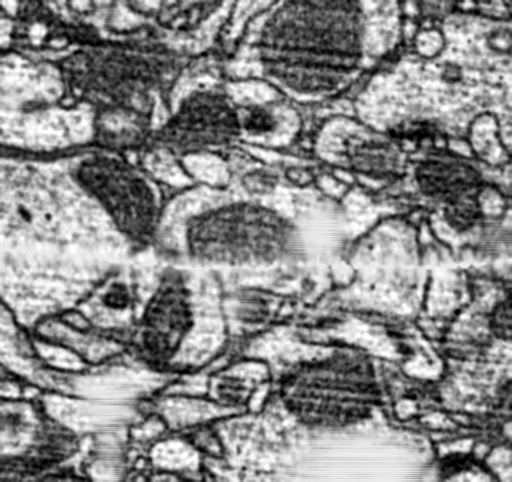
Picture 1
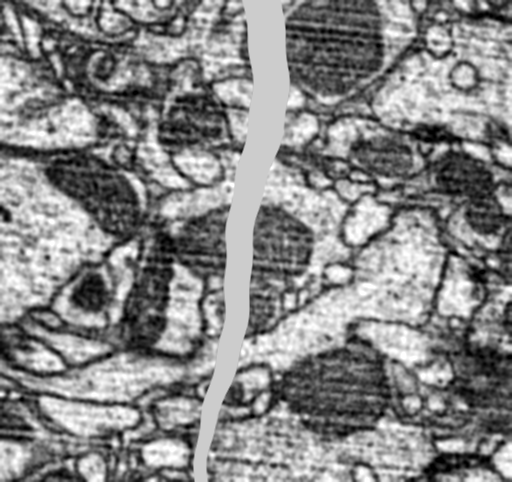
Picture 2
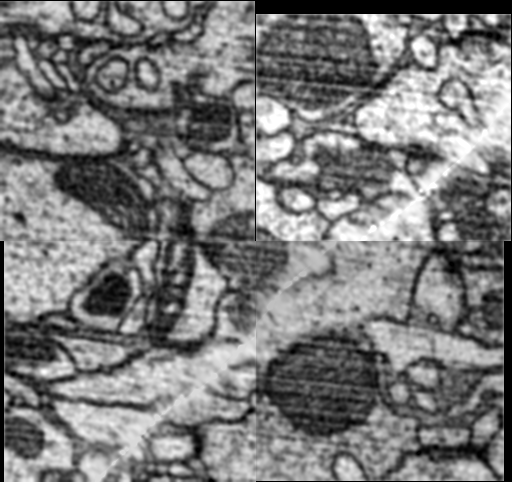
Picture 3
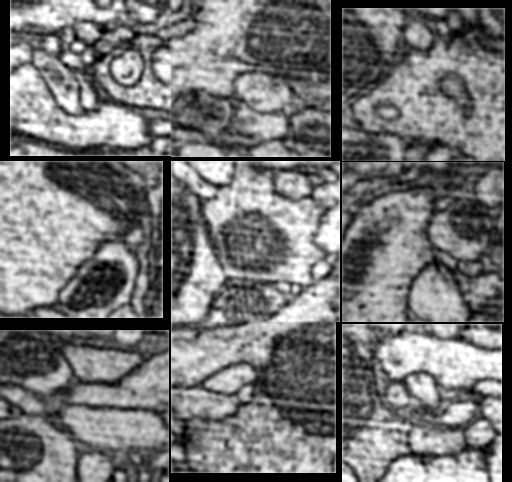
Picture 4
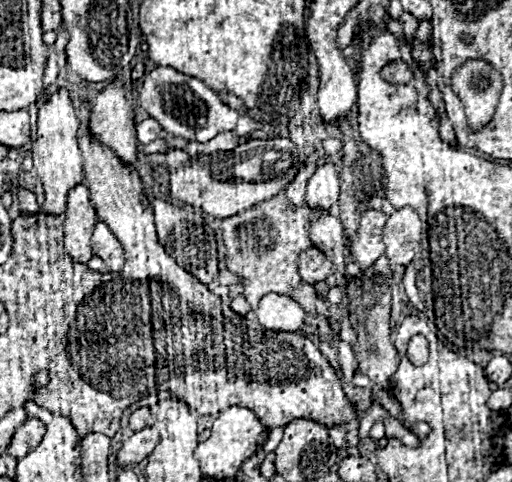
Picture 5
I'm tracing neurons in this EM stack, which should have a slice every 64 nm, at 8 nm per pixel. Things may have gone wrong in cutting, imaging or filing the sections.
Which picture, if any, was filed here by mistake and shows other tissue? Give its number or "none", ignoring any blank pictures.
none

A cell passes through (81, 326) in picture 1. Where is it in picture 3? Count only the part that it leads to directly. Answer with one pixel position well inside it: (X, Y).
(61, 322)

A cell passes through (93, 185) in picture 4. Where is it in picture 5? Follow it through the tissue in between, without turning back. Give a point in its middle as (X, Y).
(223, 5)

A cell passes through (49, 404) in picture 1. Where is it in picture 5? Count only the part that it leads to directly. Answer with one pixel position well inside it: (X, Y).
(56, 155)

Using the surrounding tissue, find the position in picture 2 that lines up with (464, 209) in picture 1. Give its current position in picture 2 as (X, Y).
(482, 210)

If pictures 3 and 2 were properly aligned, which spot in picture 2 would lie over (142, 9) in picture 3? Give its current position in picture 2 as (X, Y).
(132, 4)

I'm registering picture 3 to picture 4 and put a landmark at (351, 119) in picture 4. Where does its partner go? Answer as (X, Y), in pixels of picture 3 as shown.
(354, 128)

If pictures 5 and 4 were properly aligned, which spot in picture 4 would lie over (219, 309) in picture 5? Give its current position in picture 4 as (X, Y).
(314, 290)

